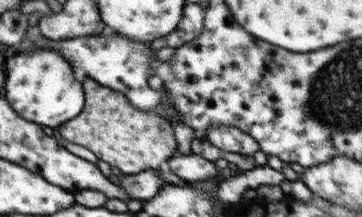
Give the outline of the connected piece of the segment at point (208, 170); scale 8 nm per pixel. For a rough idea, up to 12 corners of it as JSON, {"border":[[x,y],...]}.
{"border":[[195,153],[177,154],[169,170],[187,182],[222,175],[213,161]]}

